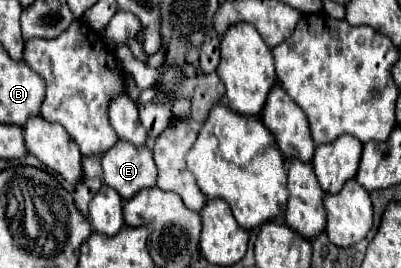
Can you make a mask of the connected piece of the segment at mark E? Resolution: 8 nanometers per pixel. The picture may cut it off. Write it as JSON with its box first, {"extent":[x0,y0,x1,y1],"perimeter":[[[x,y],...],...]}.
{"extent":[102,140,156,200],"perimeter":[[[118,140],[108,152],[102,154],[104,182],[112,186],[124,200],[136,192],[156,184],[156,164],[148,146],[136,148],[130,142]]]}

